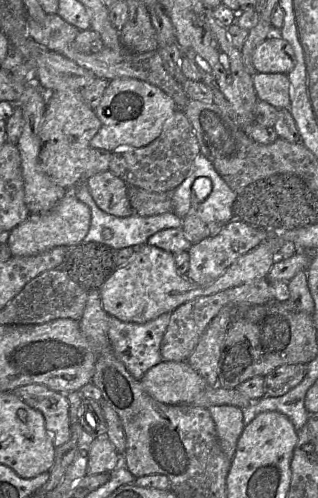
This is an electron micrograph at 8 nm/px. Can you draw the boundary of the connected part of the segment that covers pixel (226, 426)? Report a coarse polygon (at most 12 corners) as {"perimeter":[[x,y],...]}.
{"perimeter":[[208,408],[223,452],[233,458],[244,429],[243,411]]}

